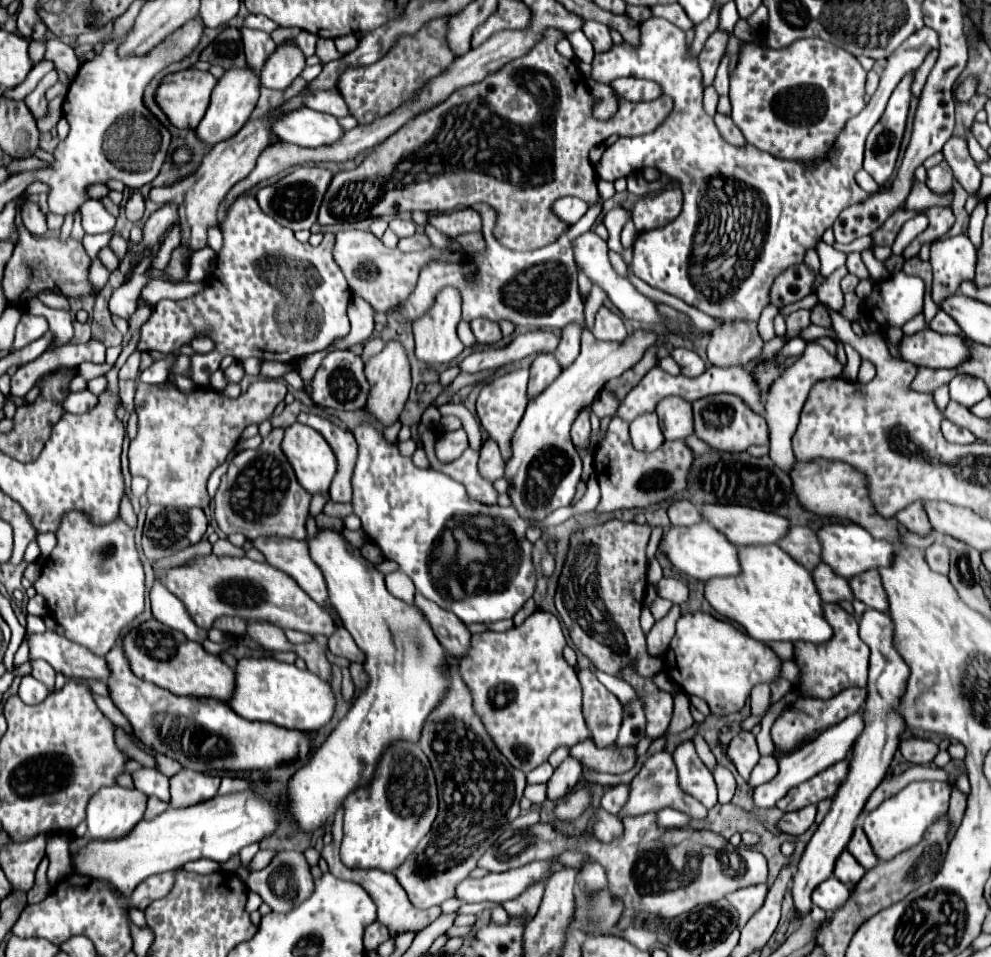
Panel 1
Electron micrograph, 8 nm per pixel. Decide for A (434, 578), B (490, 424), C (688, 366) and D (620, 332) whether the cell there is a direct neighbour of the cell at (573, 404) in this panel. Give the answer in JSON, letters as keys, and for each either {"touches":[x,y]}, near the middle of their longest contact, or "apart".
{"A":{"touches":[521,515]},"B":{"touches":[514,432]},"C":"apart","D":{"touches":[608,340]}}

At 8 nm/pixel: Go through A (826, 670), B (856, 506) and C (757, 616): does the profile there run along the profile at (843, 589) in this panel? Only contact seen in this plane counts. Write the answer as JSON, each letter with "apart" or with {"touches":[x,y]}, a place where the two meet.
{"A":{"touches":[831,603]},"B":"apart","C":{"touches":[816,587]}}

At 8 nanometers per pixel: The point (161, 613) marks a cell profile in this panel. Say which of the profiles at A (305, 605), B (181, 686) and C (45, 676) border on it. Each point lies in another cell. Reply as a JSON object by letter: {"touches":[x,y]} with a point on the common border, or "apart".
{"A":{"touches":[181,602]},"B":{"touches":[176,630]},"C":"apart"}

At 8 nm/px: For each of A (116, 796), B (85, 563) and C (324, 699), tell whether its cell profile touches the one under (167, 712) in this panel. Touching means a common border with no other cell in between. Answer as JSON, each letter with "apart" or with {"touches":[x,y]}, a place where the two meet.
{"A":"apart","B":{"touches":[113,647]},"C":{"touches":[264,721]}}

